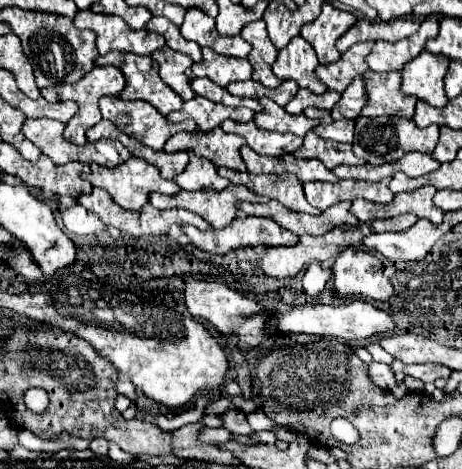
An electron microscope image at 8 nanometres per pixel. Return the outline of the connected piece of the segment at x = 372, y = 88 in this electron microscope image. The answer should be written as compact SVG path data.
M367 71L363 75L365 79L365 91L367 91L367 103L361 111L361 117L403 117L411 119L415 113L415 97L403 95L399 91L401 85L401 73L373 73Z

